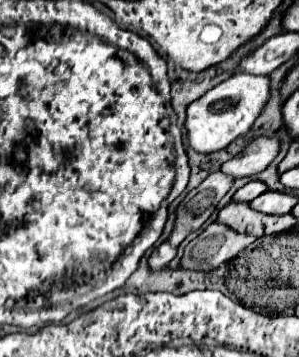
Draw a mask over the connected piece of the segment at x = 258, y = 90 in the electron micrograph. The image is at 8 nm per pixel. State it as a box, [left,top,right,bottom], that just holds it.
[186,73,270,153]

